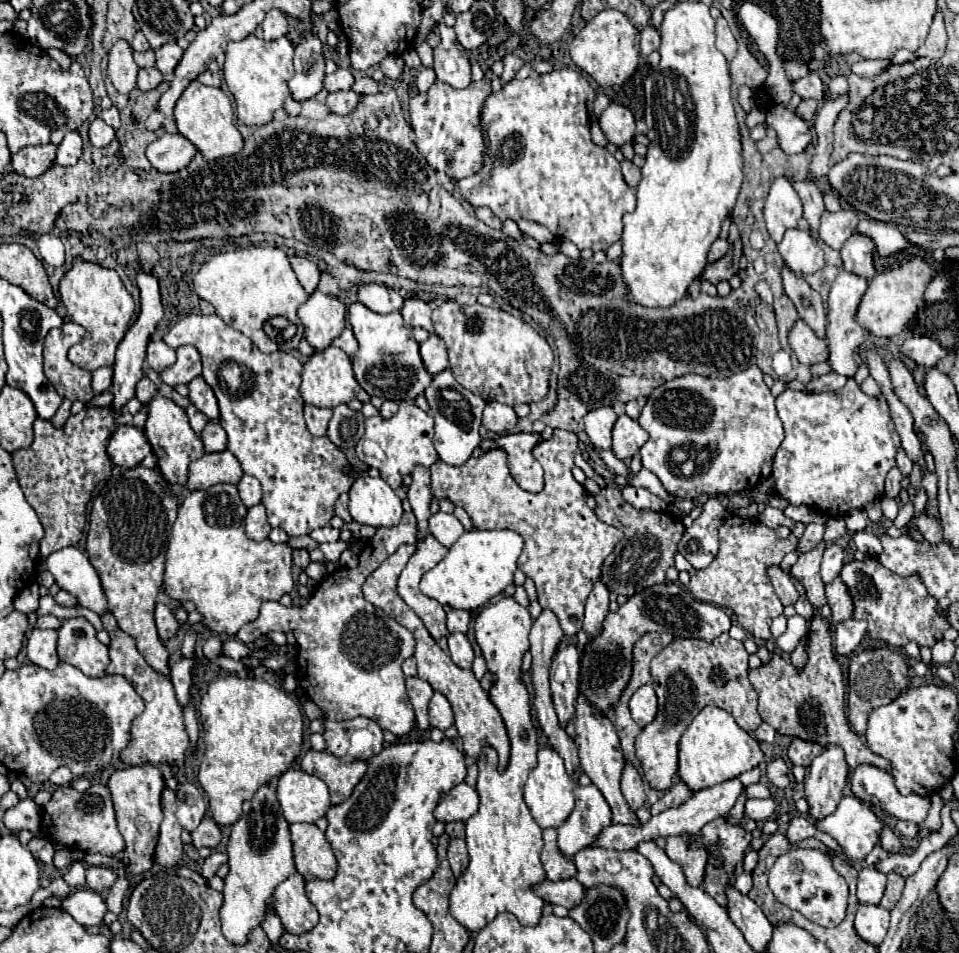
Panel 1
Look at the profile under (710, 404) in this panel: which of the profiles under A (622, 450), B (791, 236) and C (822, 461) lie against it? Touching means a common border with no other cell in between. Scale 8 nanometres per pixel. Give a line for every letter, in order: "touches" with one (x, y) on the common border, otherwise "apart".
A: touches (646, 432)
B: apart
C: touches (782, 427)

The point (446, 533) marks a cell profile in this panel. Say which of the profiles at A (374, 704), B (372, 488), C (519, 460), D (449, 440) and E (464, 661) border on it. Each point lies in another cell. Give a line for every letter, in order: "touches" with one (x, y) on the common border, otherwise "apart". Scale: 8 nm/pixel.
A: touches (438, 540)
B: apart
C: apart
D: apart
E: apart

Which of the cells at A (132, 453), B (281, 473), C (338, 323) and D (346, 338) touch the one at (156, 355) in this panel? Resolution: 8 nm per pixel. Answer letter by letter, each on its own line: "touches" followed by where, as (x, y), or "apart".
A: apart
B: touches (168, 345)
C: apart
D: apart

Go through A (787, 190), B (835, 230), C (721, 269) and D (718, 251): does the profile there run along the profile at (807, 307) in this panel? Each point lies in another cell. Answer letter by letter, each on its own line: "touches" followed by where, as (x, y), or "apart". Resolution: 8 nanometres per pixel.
A: apart
B: apart
C: apart
D: apart

